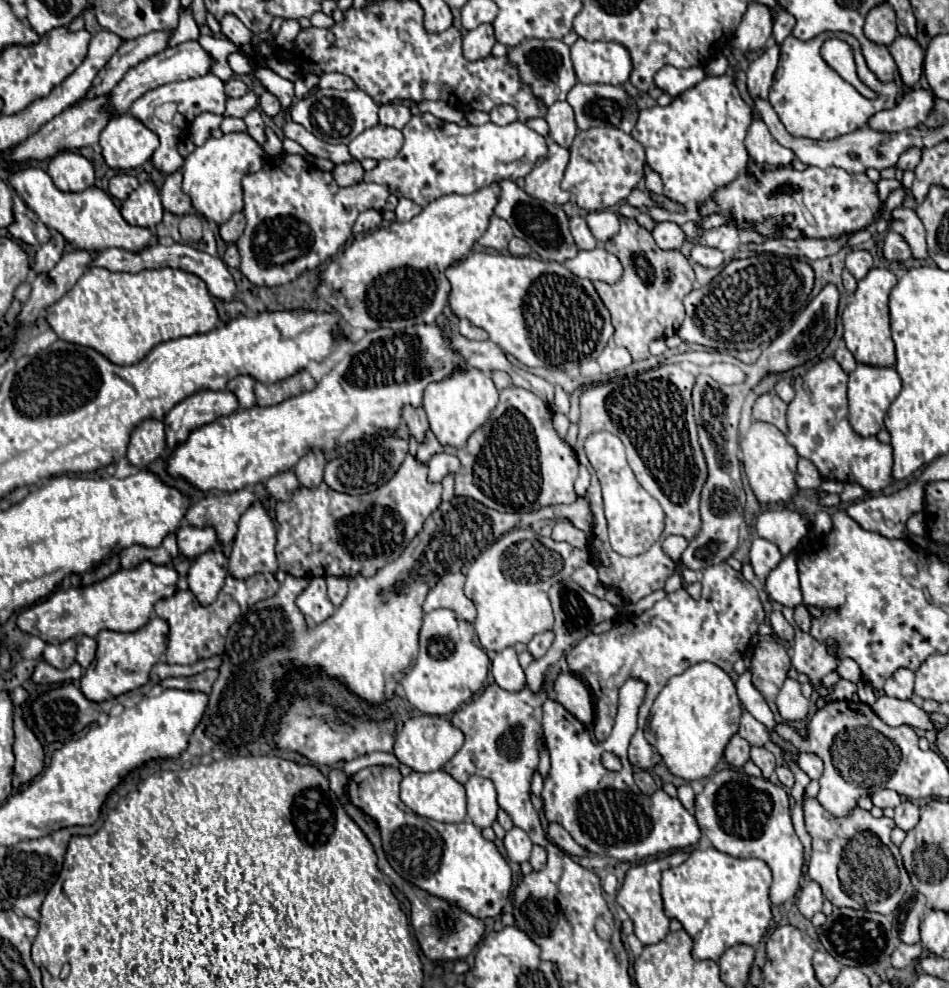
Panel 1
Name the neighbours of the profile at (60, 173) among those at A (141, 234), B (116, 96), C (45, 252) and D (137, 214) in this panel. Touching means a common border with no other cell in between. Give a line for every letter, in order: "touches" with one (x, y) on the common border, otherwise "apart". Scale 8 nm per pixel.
A: touches (62, 189)
B: apart
C: apart
D: apart

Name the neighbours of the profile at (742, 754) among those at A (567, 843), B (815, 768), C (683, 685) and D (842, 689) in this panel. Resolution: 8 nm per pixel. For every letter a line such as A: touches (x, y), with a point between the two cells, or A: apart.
A: apart
B: apart
C: touches (727, 744)
D: apart

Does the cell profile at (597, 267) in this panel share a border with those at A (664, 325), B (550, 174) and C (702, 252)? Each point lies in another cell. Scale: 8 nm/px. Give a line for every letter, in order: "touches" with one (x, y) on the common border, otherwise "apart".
A: touches (621, 265)
B: apart
C: apart

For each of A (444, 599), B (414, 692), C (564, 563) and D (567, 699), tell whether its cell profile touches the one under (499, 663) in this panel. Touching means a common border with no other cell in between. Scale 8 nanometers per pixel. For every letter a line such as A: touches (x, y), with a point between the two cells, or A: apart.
A: apart
B: touches (490, 666)
C: touches (503, 649)
D: apart

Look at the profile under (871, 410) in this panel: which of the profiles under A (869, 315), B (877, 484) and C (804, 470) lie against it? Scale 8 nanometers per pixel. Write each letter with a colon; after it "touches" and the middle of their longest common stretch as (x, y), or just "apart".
A: touches (875, 365)
B: touches (848, 413)
C: apart

